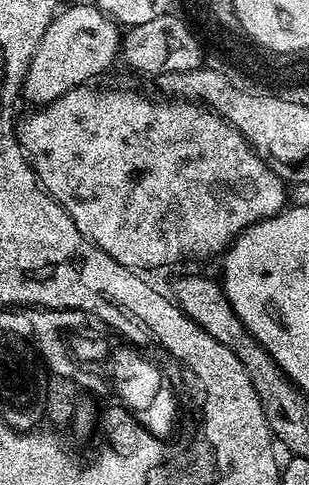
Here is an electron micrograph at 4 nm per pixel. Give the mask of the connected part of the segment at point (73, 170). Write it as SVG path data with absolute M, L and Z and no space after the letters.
M83 85L56 97L56 101L39 106L26 120L16 127L18 144L30 160L31 167L38 175L42 188L55 199L72 217L76 229L82 236L100 248L108 257L120 261L120 265L139 273L146 273L149 267L166 267L169 263L178 263L185 255L194 259L210 259L221 256L234 238L244 229L256 225L262 219L278 214L288 203L287 184L271 171L267 163L250 147L249 141L231 125L228 120L214 114L209 107L203 107L193 101L162 101L157 103L146 95L137 95L134 91L121 91L118 87L106 87L101 91L98 85Z

